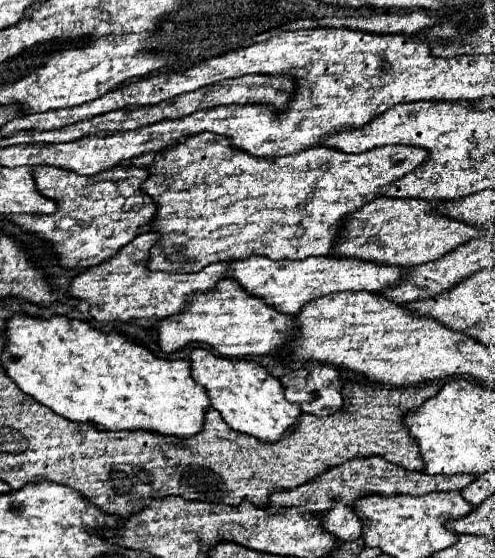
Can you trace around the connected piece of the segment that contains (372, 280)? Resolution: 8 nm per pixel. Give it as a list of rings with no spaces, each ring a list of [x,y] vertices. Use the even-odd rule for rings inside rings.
[[[247,257],[231,261],[227,277],[235,279],[249,295],[263,299],[269,307],[283,311],[285,315],[295,315],[305,303],[315,297],[337,293],[337,291],[381,291],[389,285],[395,285],[405,267],[363,263],[357,259],[335,259],[335,257],[307,257],[301,261],[273,261],[267,257]]]

